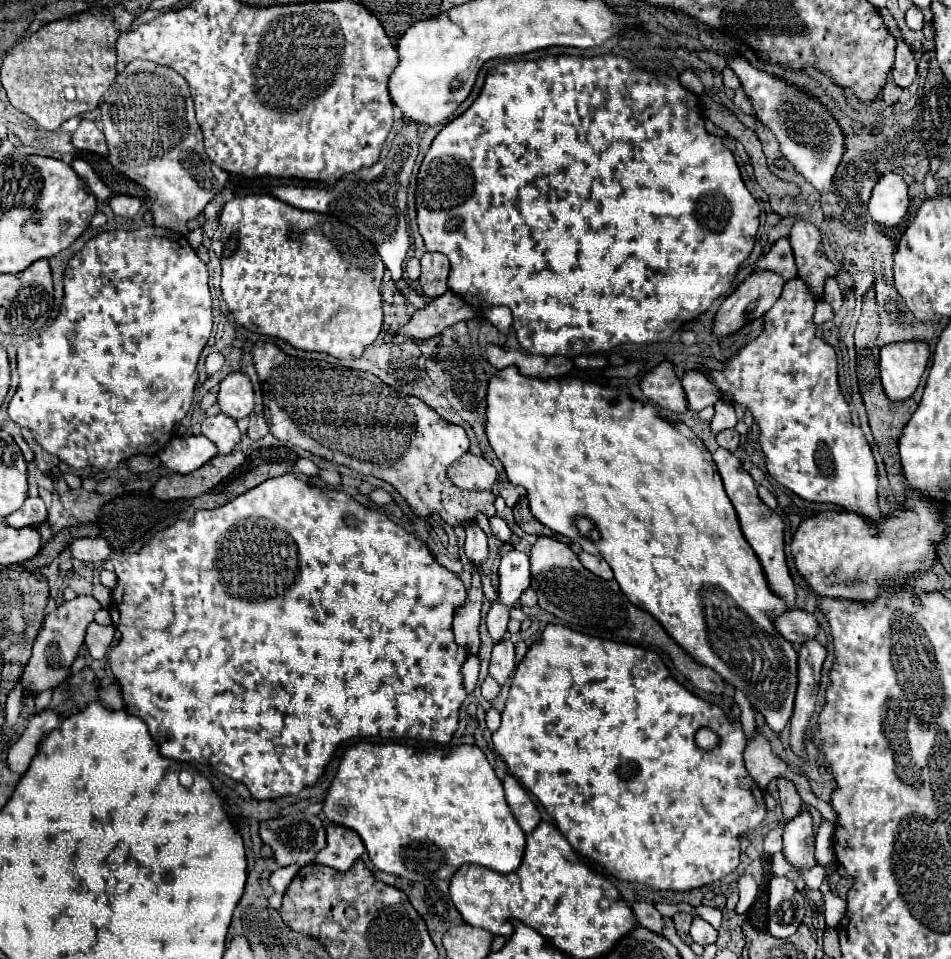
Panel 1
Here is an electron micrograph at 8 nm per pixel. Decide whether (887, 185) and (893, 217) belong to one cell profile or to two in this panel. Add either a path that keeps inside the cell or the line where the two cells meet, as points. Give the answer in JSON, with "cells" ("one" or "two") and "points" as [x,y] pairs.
{"cells":"one","points":[[890,201]]}

